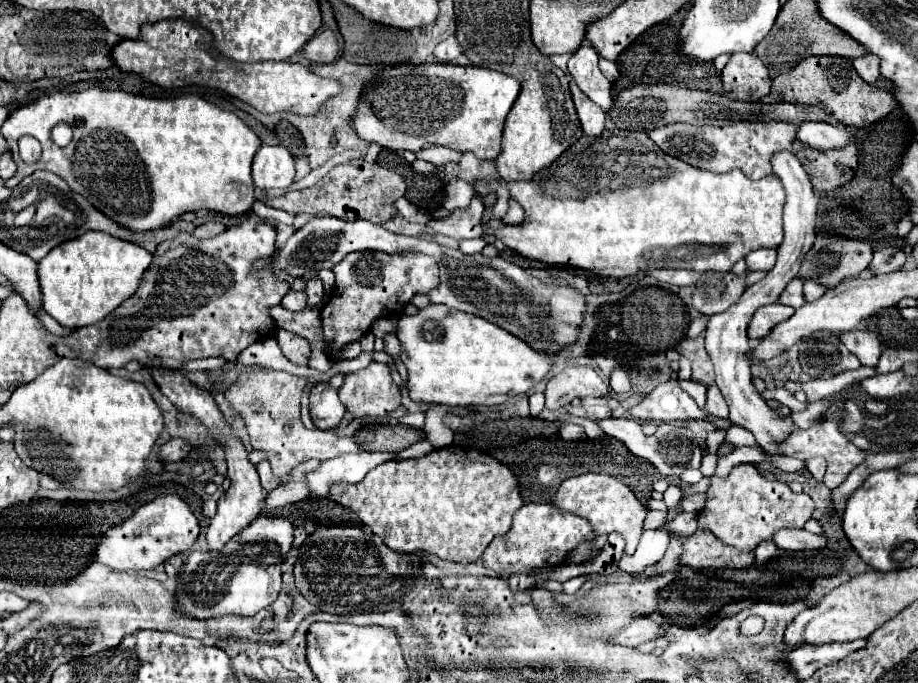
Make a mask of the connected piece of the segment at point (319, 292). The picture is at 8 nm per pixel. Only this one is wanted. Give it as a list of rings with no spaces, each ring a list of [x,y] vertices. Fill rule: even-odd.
[[[319,277],[309,279],[305,291],[307,291],[307,305],[309,305],[309,307],[317,307],[317,305],[321,303],[321,299],[323,299],[323,293],[325,293],[323,281],[321,281]]]

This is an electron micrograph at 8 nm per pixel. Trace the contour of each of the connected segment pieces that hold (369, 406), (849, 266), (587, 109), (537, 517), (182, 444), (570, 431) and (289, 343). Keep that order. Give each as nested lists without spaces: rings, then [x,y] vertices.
[[[377,363],[345,373],[339,399],[353,417],[383,417],[401,405],[401,393],[391,379],[389,367]]]
[[[817,235],[815,245],[805,255],[805,261],[799,271],[799,279],[815,281],[827,289],[833,289],[841,281],[845,281],[849,277],[857,277],[861,271],[869,269],[871,257],[873,257],[873,247],[867,241],[845,239],[845,237],[837,237],[837,235]]]
[[[571,81],[571,95],[573,95],[573,101],[575,101],[575,109],[577,109],[583,131],[591,137],[599,137],[605,129],[603,109],[597,103],[589,101],[589,97],[585,97],[585,93],[581,93],[581,89],[577,87],[575,81]]]
[[[529,503],[517,509],[513,515],[513,525],[505,537],[495,537],[483,553],[485,567],[493,569],[501,577],[511,573],[533,573],[541,567],[561,565],[565,555],[591,535],[591,525],[571,513],[561,513],[549,503]]]
[[[169,439],[161,451],[159,451],[159,457],[163,461],[181,461],[185,459],[189,453],[191,453],[191,443],[185,441],[185,439]]]
[[[561,423],[559,435],[561,435],[561,439],[565,439],[565,441],[580,441],[587,439],[585,429],[583,429],[581,425],[575,425],[575,423]]]
[[[279,329],[275,339],[277,339],[283,355],[291,363],[295,363],[295,365],[307,365],[309,363],[311,345],[305,341],[305,337],[299,337],[299,335],[293,335],[293,333],[287,333],[287,331]]]

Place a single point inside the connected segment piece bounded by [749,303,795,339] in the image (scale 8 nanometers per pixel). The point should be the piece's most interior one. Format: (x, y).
(768, 315)

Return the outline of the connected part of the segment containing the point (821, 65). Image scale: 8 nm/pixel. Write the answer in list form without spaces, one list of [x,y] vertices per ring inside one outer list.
[[[809,57],[803,59],[795,69],[783,73],[773,79],[771,93],[761,99],[763,103],[803,103],[803,105],[819,105],[823,111],[831,113],[839,123],[849,127],[867,127],[881,117],[889,115],[897,107],[897,99],[865,83],[857,71],[853,69],[851,61],[845,57]]]

